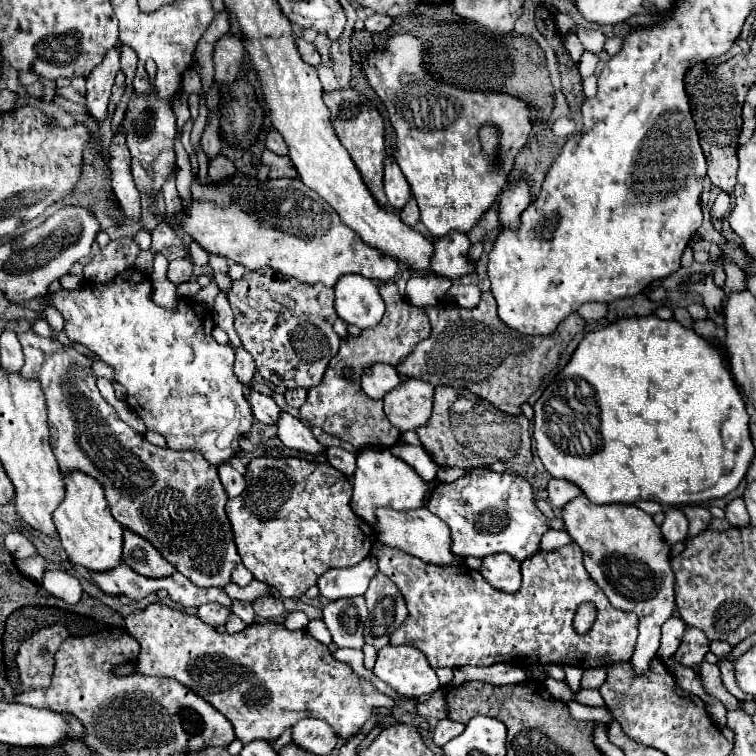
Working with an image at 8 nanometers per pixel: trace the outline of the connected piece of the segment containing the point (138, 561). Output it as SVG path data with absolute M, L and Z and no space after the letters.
M125 530L125 544L123 544L123 562L141 576L147 578L165 578L175 572L167 560L141 536Z

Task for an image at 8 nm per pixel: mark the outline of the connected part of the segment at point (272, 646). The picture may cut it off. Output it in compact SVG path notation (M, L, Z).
M153 602L147 610L129 614L125 618L125 630L133 638L137 638L137 642L141 644L141 652L135 664L115 666L113 672L117 676L125 676L127 668L127 672L145 676L177 678L181 684L205 698L215 710L219 710L233 724L235 736L243 744L249 744L253 740L277 740L287 728L309 716L325 720L331 728L335 728L335 734L339 738L351 740L357 732L361 732L361 726L375 716L377 708L389 710L395 704L389 696L377 692L377 688L369 680L355 674L349 664L335 660L329 654L329 648L317 642L305 630L291 632L281 624L257 622L247 626L243 632L229 636L227 632L217 632L213 626L203 624L197 616L189 616L181 610L171 610L161 602Z

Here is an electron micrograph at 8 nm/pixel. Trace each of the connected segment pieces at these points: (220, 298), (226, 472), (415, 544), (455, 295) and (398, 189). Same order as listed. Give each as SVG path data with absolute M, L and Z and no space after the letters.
M219 292L215 298L215 306L213 306L213 314L215 314L215 322L219 328L223 328L229 334L229 344L233 342L241 342L235 328L233 328L233 312L231 306L227 302L227 294Z
M231 464L219 466L219 478L221 478L223 488L229 498L235 498L245 490L245 476L239 474L235 468L231 468Z
M379 508L377 512L377 540L385 546L399 548L415 558L421 558L427 564L435 566L451 566L451 564L463 564L463 560L457 560L455 554L451 552L451 536L449 528L443 520L439 520L435 514L431 514L427 508L417 508L417 510L389 510L389 508Z
M455 284L449 288L447 298L459 304L461 308L475 308L475 304L479 304L481 300L481 288L477 284L469 284L469 286Z
M387 158L385 160L385 194L387 194L387 200L389 204L395 208L395 210L401 210L407 200L411 198L411 188L407 184L407 178L403 176L401 168L397 166L397 162L393 158Z

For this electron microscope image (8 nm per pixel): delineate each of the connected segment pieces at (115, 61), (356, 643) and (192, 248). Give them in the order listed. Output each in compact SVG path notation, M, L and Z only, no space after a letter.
M115 44L107 56L103 56L103 64L87 76L87 108L91 116L101 122L107 116L107 104L113 88L113 80L117 76L119 68L119 56L121 56L121 44Z
M363 596L329 602L323 608L323 620L339 648L363 648L363 632L367 620L367 606Z
M192 241L189 246L189 253L194 264L203 266L208 264L208 254L197 242Z

